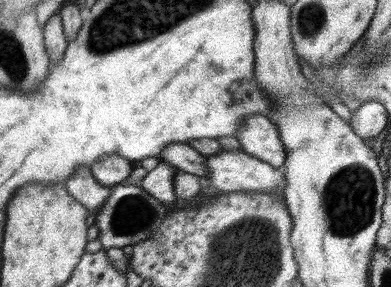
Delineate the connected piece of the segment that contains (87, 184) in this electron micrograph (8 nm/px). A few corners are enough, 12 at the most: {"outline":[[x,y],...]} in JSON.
{"outline":[[82,166],[63,185],[94,214],[110,196],[90,167]]}

